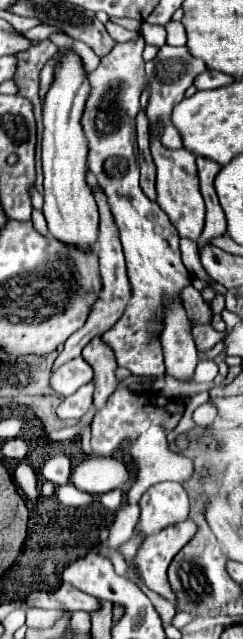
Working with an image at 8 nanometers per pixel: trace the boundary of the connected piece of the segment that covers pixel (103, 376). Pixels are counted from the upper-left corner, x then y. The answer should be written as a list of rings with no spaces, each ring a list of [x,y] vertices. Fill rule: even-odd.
[[[93,337],[85,349],[83,349],[83,359],[93,367],[95,371],[95,395],[93,395],[93,403],[99,409],[101,405],[105,405],[107,397],[117,389],[119,381],[115,377],[115,369],[117,369],[117,361],[113,355],[113,349],[103,341],[103,337]]]

